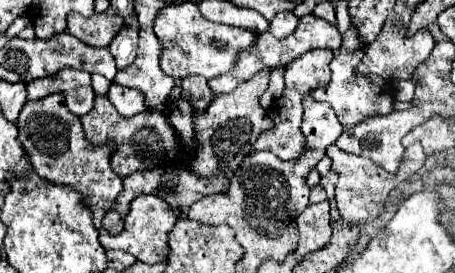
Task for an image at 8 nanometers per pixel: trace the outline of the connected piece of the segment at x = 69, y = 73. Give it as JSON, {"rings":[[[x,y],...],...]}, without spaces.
{"rings":[[[63,69],[55,77],[43,77],[43,79],[35,79],[27,83],[29,99],[43,99],[53,93],[63,93],[67,109],[79,117],[89,113],[95,101],[91,75],[83,71]]]}

